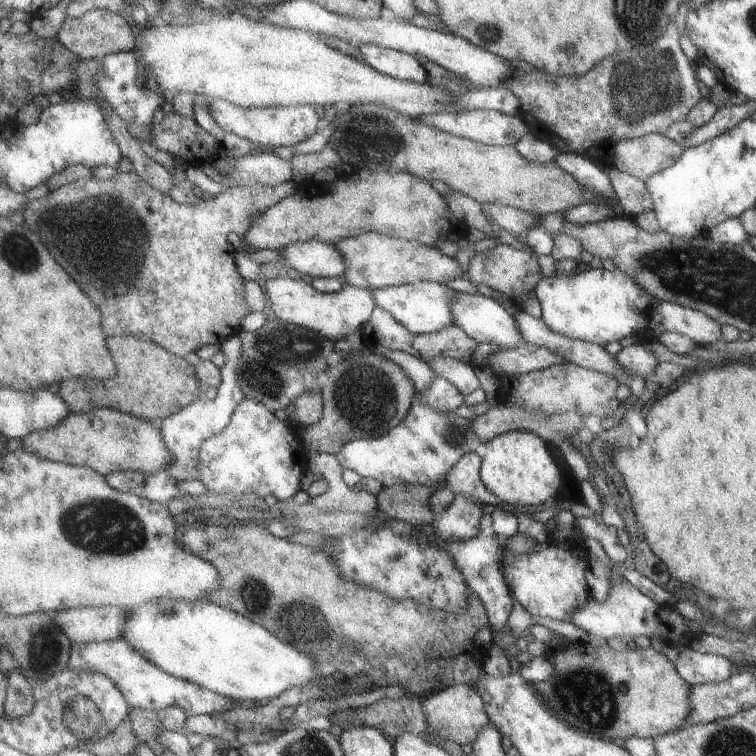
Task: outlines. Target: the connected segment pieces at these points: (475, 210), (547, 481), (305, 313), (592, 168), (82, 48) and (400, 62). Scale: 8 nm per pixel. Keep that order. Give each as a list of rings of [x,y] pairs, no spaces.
[[[451,190],[449,196],[445,196],[451,210],[455,212],[457,220],[463,222],[467,228],[477,228],[481,232],[485,232],[489,238],[493,236],[493,224],[489,222],[489,218],[485,216],[485,212],[481,210],[481,202],[467,196],[467,194],[461,194],[461,192],[455,192]]]
[[[517,430],[493,438],[483,450],[483,482],[505,504],[547,504],[561,488],[561,470],[555,464],[545,438],[537,432]]]
[[[295,272],[289,276],[277,276],[273,280],[267,280],[265,290],[269,296],[271,314],[275,314],[277,318],[281,318],[287,324],[315,330],[321,336],[329,336],[333,340],[341,340],[357,330],[363,330],[363,326],[371,320],[371,316],[375,312],[375,292],[373,290],[347,284],[341,292],[323,294],[313,284],[305,284]]]
[[[559,154],[555,160],[563,170],[571,172],[579,182],[593,186],[595,190],[601,192],[613,192],[613,182],[611,178],[603,172],[603,168],[599,168],[593,160],[587,160],[585,156],[579,154]]]
[[[91,10],[81,18],[69,20],[63,24],[61,34],[57,36],[57,40],[71,52],[75,52],[75,56],[79,58],[93,58],[93,60],[101,60],[105,56],[111,54],[119,54],[119,52],[133,52],[135,50],[135,40],[137,36],[133,34],[133,26],[127,22],[127,18],[119,12],[113,10]]]
[[[363,44],[363,62],[367,62],[371,68],[377,72],[403,80],[403,82],[417,82],[417,84],[429,84],[431,86],[431,76],[423,68],[425,60],[407,54],[407,52],[397,52],[391,48],[383,48],[377,44]]]

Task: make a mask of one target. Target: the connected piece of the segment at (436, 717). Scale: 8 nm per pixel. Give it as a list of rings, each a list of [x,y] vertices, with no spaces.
[[[469,684],[465,686],[453,686],[445,688],[441,692],[431,694],[429,698],[423,700],[423,708],[427,710],[429,718],[429,728],[435,736],[443,736],[449,742],[459,742],[459,744],[475,744],[481,736],[491,726],[491,716],[487,714],[487,704],[481,696],[481,692]]]

